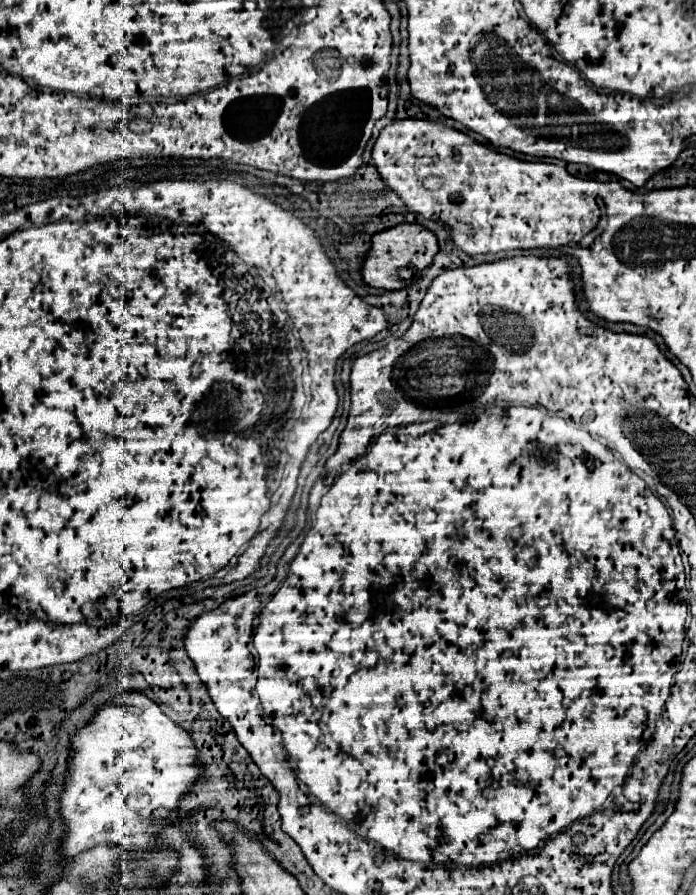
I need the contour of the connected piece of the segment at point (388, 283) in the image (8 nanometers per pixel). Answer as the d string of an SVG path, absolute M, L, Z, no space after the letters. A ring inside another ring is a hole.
M399 224L373 234L371 250L363 260L361 276L369 286L399 290L409 286L421 274L421 270L433 262L435 254L437 254L437 238L431 230L423 228L421 224Z

